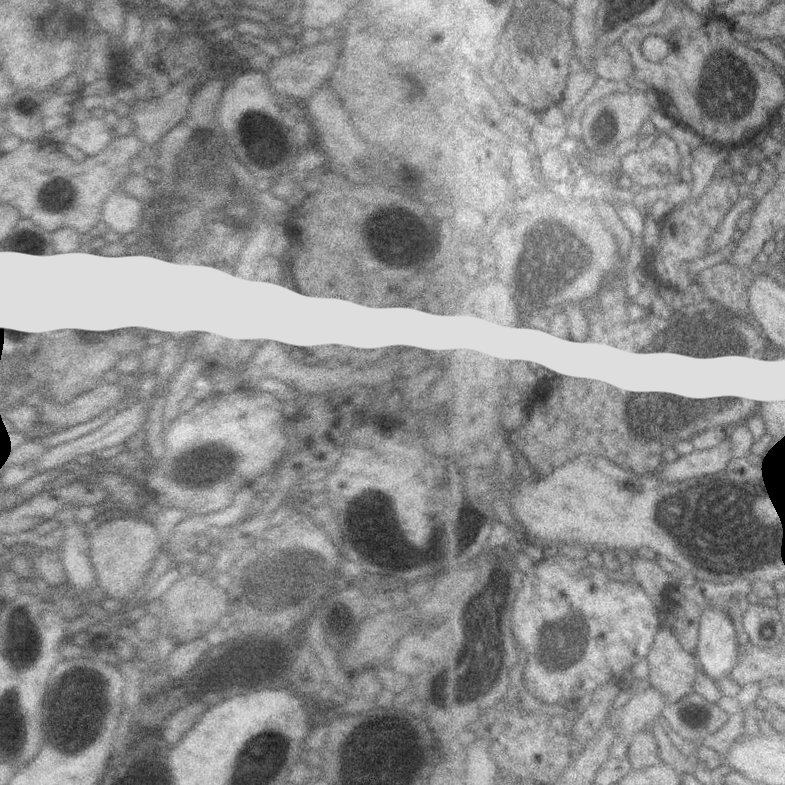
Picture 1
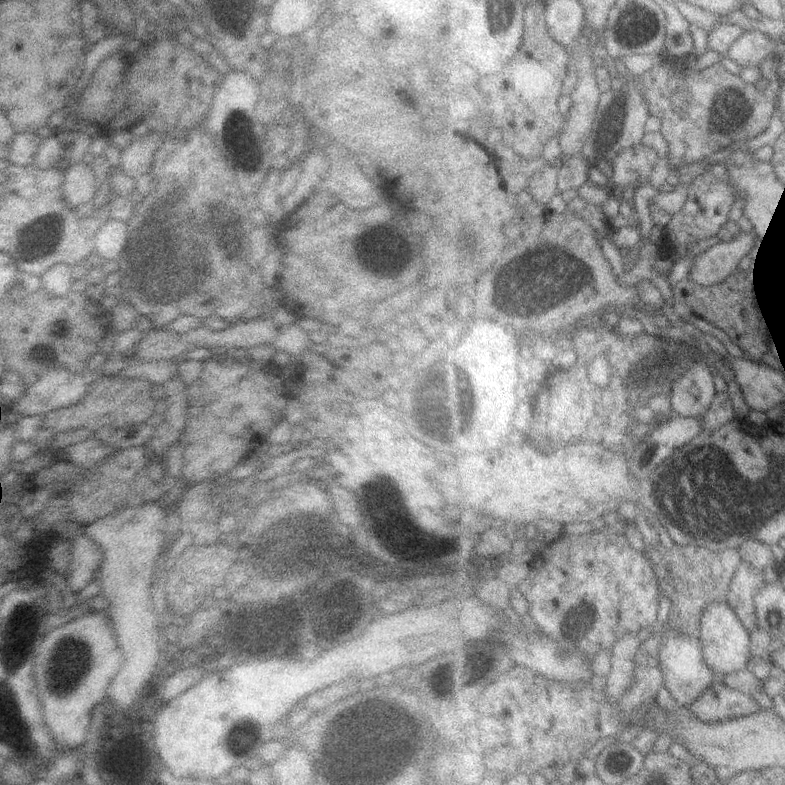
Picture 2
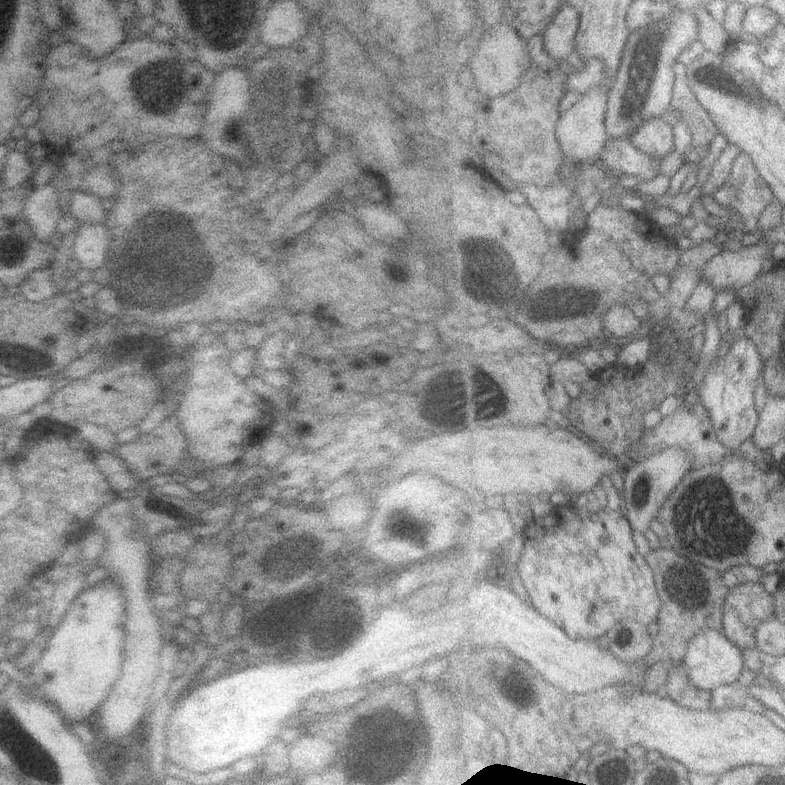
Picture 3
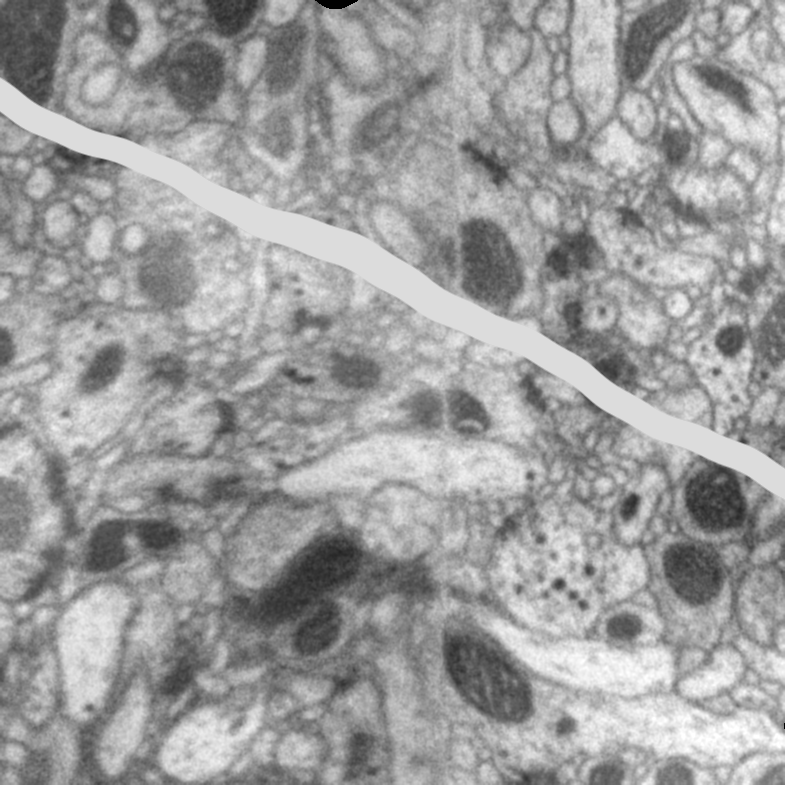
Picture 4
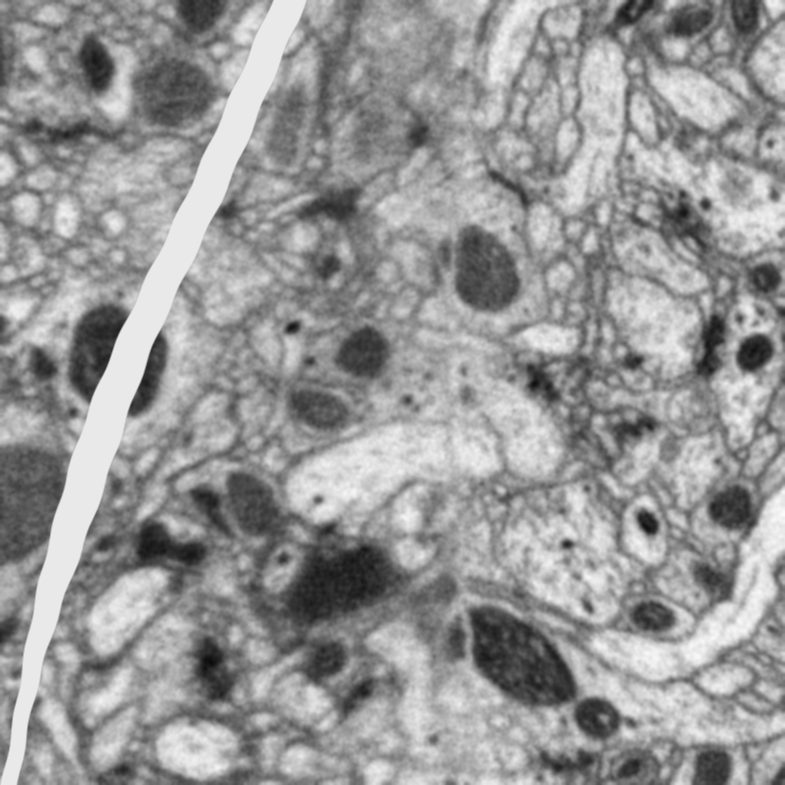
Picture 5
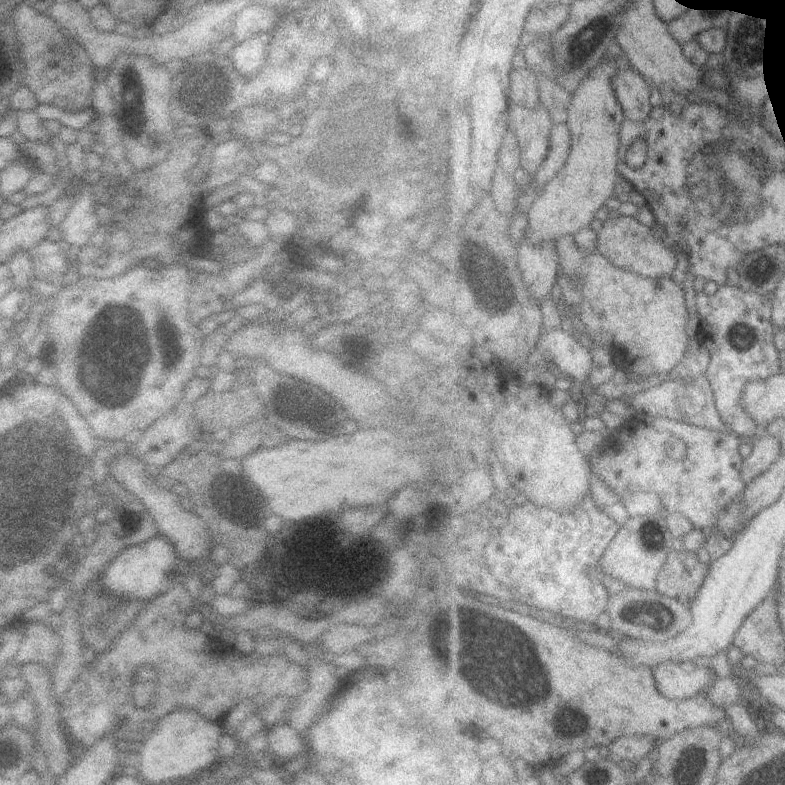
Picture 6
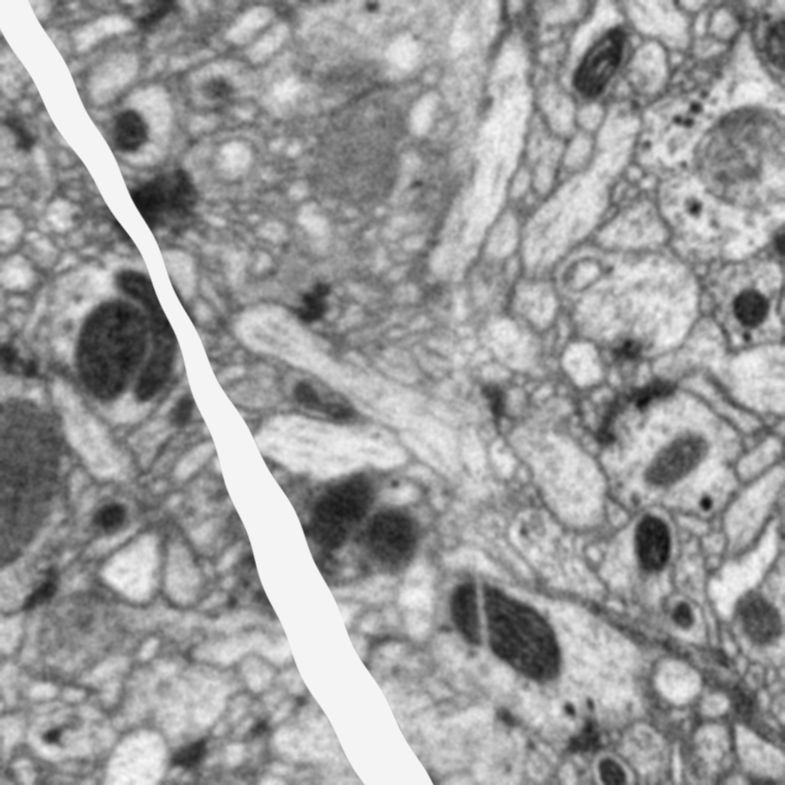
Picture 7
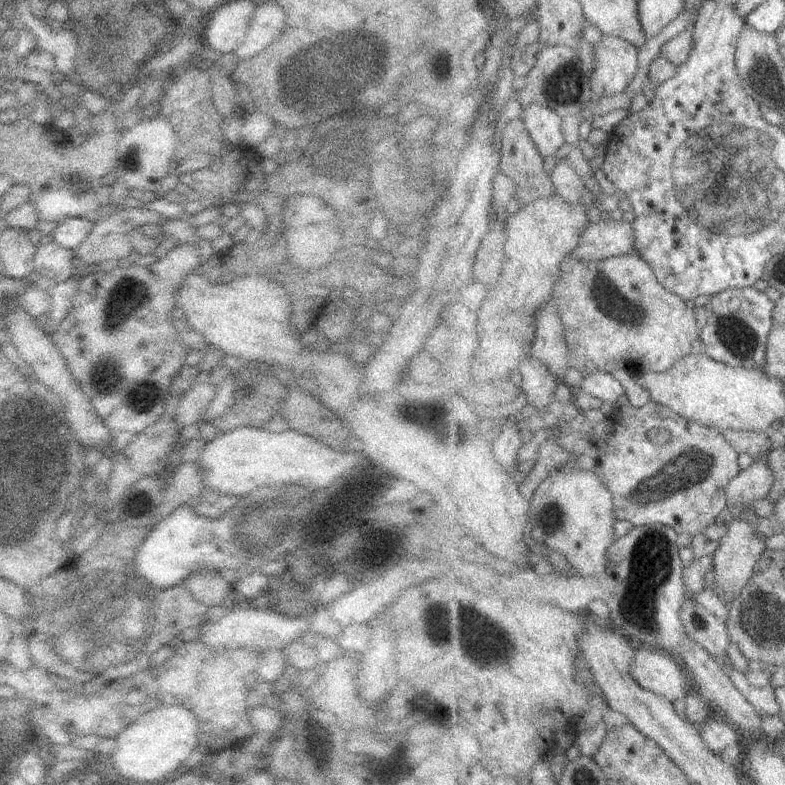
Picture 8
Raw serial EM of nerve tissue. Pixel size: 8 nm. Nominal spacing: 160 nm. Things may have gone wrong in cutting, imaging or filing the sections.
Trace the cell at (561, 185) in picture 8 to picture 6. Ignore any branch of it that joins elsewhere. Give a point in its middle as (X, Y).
(560, 151)

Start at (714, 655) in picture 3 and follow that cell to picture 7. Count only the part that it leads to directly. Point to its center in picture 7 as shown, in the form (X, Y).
(674, 680)

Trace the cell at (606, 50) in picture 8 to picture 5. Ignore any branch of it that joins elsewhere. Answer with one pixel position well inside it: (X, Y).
(643, 113)

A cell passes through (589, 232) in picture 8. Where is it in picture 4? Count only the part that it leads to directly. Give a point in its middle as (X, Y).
(626, 246)

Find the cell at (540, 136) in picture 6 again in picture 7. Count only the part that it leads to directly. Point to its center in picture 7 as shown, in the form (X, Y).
(547, 153)

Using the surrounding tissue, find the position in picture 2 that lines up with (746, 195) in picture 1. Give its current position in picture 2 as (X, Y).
(724, 215)

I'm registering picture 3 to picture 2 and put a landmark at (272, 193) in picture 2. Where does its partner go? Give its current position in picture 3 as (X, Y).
(282, 198)

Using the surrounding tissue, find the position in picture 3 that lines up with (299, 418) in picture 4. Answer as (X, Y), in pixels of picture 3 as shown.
(315, 419)

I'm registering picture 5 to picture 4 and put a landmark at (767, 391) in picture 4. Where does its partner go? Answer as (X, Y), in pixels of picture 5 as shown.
(777, 420)

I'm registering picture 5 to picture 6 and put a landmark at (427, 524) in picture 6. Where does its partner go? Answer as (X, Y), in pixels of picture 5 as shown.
(432, 517)

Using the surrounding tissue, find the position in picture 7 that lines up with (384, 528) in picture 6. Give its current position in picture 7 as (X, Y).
(404, 505)

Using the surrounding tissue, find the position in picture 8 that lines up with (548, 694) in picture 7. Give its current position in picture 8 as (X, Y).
(517, 708)

